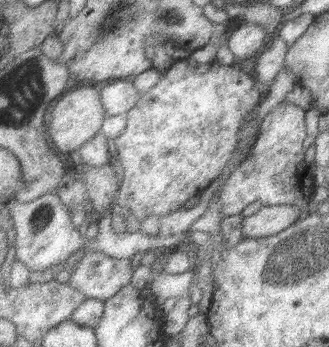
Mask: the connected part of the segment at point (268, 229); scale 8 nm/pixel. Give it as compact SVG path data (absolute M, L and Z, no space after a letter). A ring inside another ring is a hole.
M268 206L260 208L258 214L248 216L242 222L242 236L244 240L258 240L258 238L270 238L276 236L290 226L296 226L298 220L302 220L302 210L292 206Z

